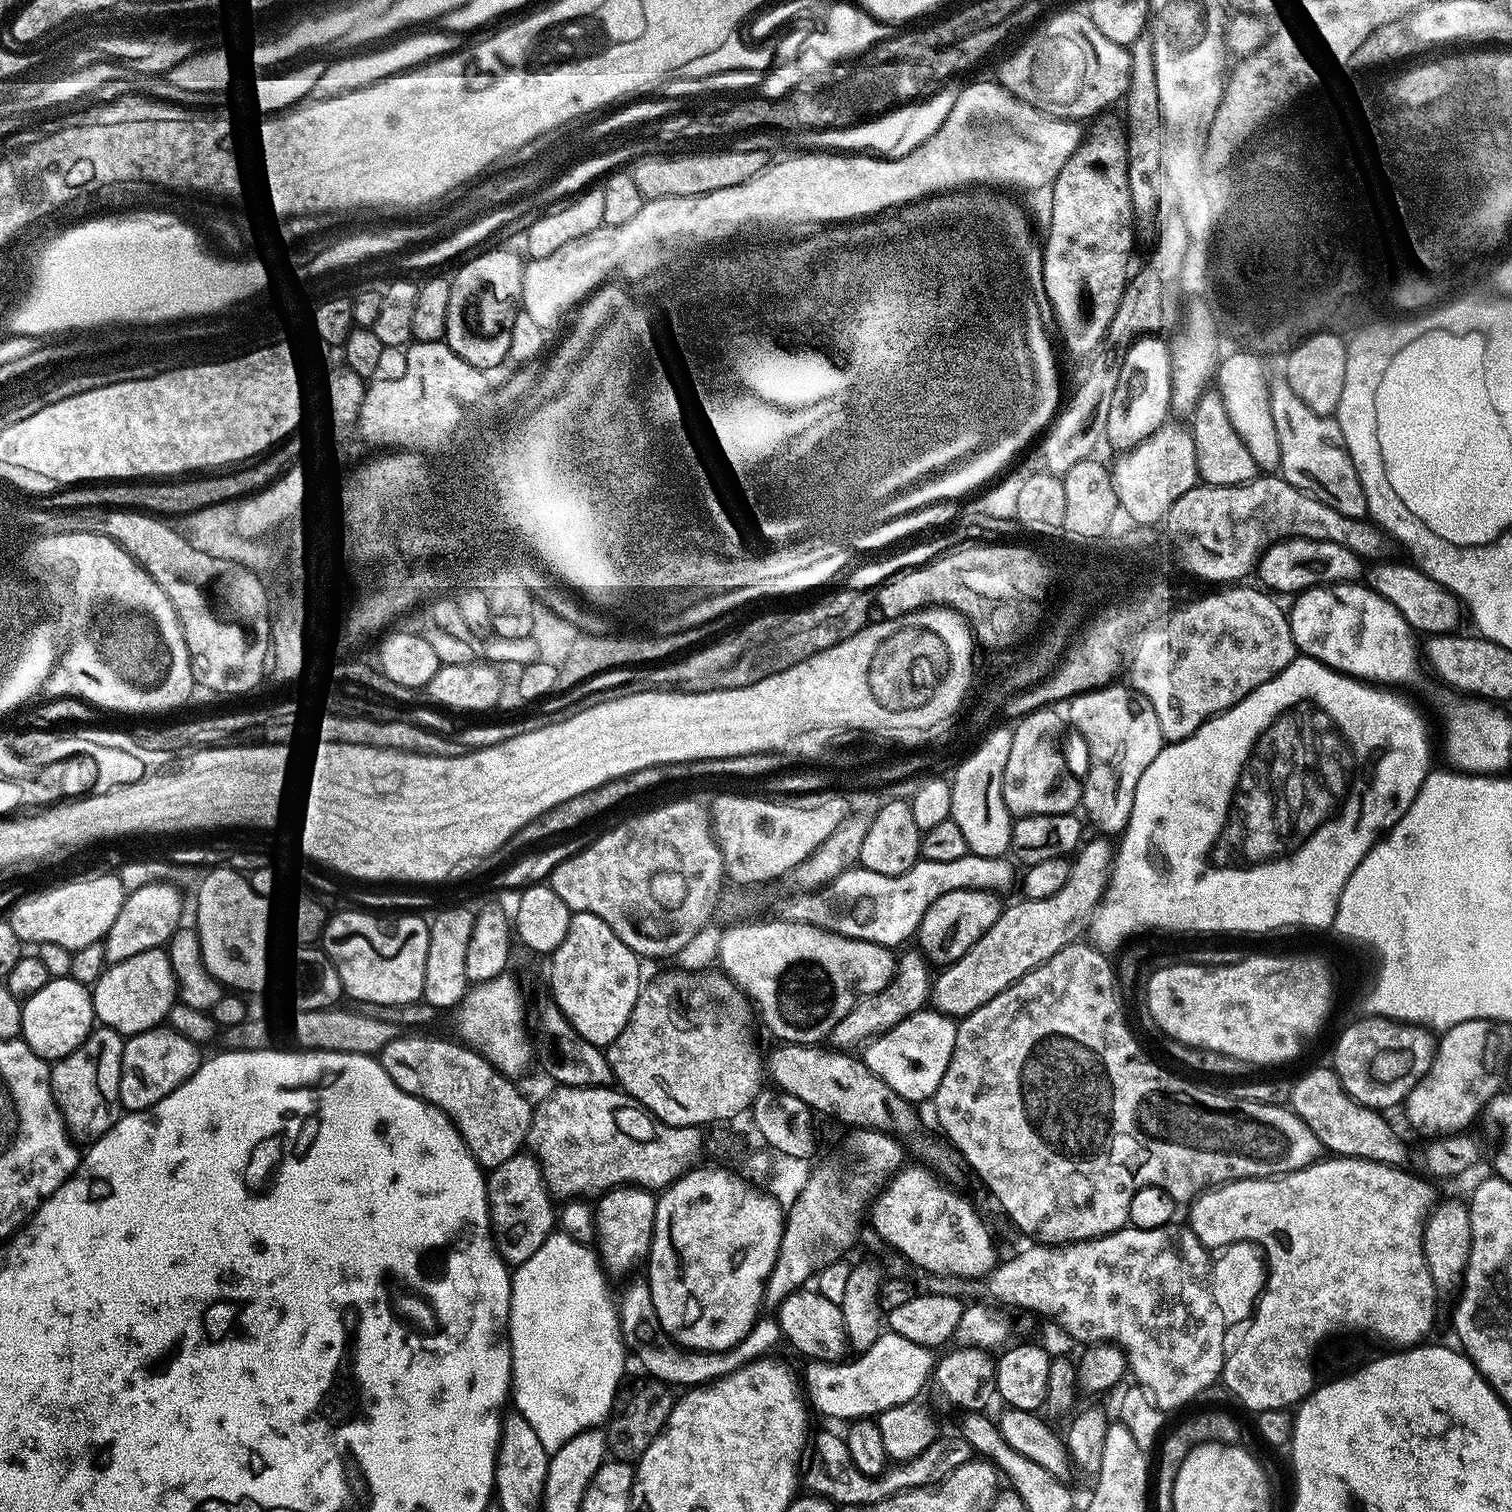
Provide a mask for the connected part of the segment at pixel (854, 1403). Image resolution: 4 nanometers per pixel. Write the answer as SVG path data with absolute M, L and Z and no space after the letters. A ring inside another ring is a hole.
M884 1330L870 1350L855 1358L850 1362L809 1361L806 1364L802 1386L814 1412L852 1422L876 1418L894 1406L911 1404L933 1379L938 1356L933 1349L918 1346L918 1342L910 1342L910 1338L902 1338L902 1334Z

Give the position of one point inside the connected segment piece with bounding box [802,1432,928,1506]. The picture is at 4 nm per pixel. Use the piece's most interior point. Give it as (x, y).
(831, 1474)

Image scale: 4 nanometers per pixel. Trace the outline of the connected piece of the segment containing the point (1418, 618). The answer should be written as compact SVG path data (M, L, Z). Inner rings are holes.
M1411 562L1404 564L1376 564L1367 569L1367 587L1375 590L1417 633L1424 632L1428 636L1443 636L1457 631L1456 623L1462 620L1462 608L1456 596L1450 594L1434 578L1430 578L1421 568ZM1368 576L1368 580L1367 580Z

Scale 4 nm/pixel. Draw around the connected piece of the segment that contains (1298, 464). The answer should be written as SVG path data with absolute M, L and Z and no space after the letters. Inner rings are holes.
M1284 374L1272 376L1268 381L1268 405L1274 422L1276 440L1280 444L1278 461L1279 475L1298 490L1326 502L1338 514L1346 518L1363 520L1368 516L1366 494L1362 482L1354 470L1354 462L1344 449L1343 443L1337 442L1340 427L1331 415L1315 412L1306 406L1291 389Z

